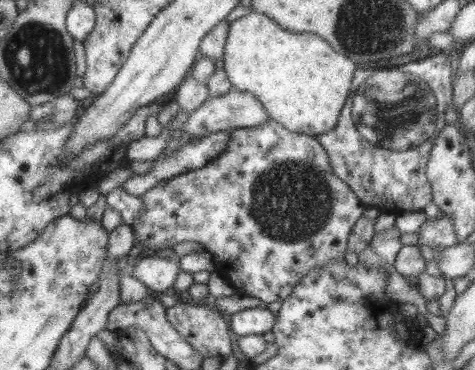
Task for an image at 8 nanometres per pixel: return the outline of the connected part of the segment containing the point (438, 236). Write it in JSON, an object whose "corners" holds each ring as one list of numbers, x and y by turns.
{"corners":[[444,213,444,216,438,216,438,218,427,218,426,222,420,225,417,233,418,246,429,246,431,249,438,246,440,249,457,243,454,224,448,214]]}

